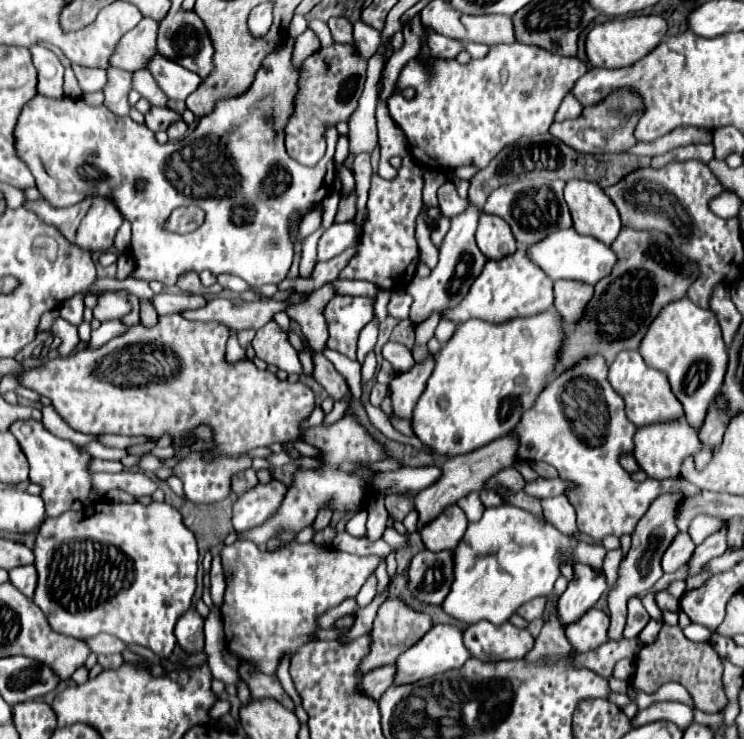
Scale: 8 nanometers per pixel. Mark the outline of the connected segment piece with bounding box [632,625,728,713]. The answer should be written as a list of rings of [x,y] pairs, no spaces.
[[[664,625],[660,629],[660,635],[654,643],[644,645],[640,655],[636,657],[636,673],[632,679],[632,685],[646,691],[646,693],[656,693],[664,683],[668,681],[678,681],[688,689],[692,695],[696,707],[704,713],[722,713],[728,699],[724,695],[724,685],[722,685],[722,663],[718,653],[710,643],[694,643],[690,641],[682,629]]]

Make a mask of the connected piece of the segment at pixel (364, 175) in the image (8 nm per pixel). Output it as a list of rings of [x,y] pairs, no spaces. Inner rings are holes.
[[[370,155],[356,157],[354,177],[356,177],[356,211],[360,213],[366,209],[366,201],[368,201],[368,189],[370,189],[370,177],[372,177]]]

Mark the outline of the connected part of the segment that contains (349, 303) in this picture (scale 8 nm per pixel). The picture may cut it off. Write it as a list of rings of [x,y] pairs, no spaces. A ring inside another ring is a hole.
[[[336,295],[324,309],[330,337],[326,349],[334,349],[348,359],[356,359],[356,341],[360,331],[372,319],[372,301],[368,297]]]

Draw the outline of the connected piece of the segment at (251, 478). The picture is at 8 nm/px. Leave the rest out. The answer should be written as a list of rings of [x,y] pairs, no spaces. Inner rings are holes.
[[[249,468],[247,469],[247,478],[246,472],[240,472],[232,477],[231,489],[237,495],[242,495],[242,493],[254,487],[257,483],[258,478],[256,472],[252,468]]]

